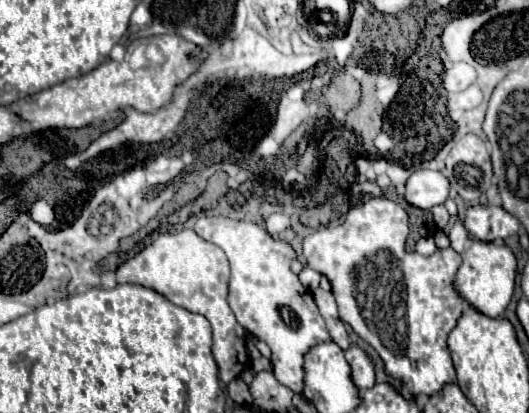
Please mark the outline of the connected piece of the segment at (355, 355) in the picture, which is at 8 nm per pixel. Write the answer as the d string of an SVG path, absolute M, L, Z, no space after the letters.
M350 346L346 350L346 360L352 366L352 378L354 384L362 390L372 388L374 386L374 362L370 360L370 356L360 348L360 346Z

